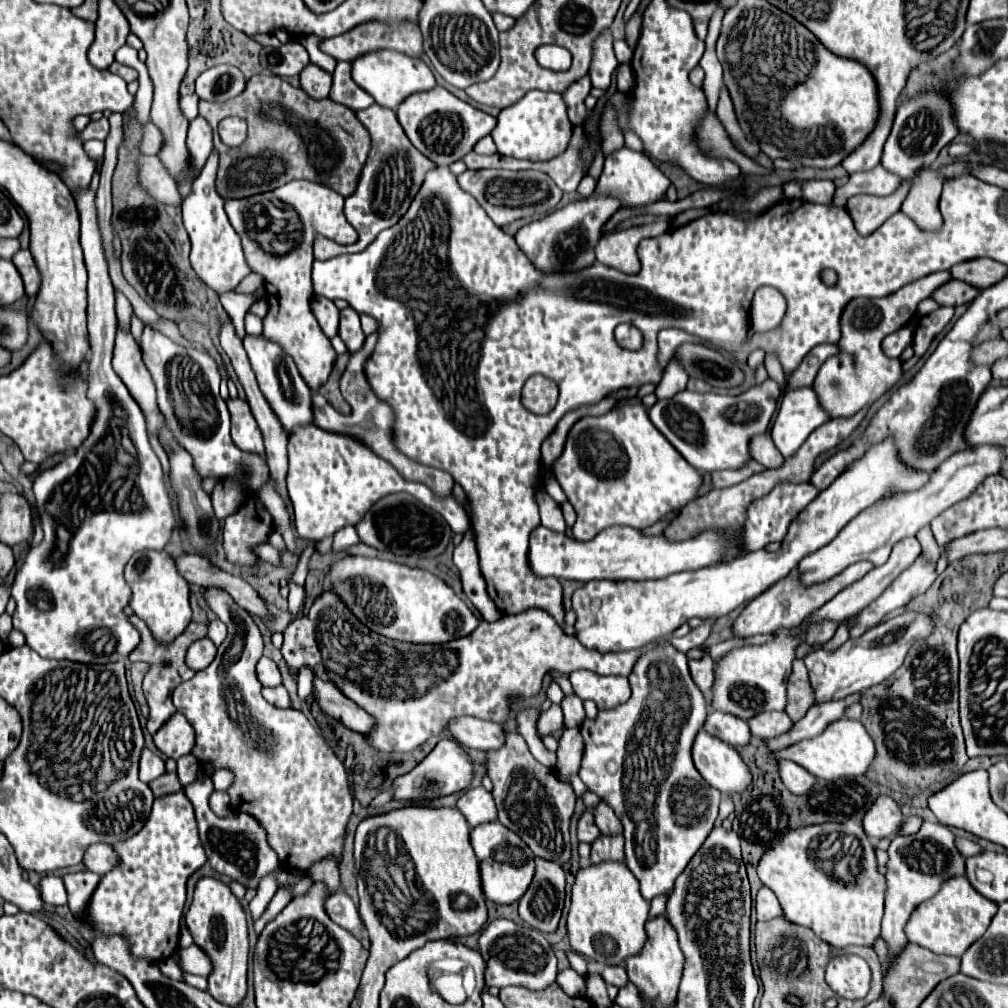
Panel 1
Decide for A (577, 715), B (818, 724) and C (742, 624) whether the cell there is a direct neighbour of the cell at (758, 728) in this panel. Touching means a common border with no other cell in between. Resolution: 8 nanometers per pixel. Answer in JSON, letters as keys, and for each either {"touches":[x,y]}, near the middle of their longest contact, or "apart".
{"A":"apart","B":{"touches":[781,735]},"C":"apart"}

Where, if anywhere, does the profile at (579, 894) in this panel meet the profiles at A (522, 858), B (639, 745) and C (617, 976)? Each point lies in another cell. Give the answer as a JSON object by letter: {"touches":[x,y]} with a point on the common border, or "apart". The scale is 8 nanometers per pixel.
{"A":"apart","B":{"touches":[637,881]},"C":{"touches":[614,965]}}

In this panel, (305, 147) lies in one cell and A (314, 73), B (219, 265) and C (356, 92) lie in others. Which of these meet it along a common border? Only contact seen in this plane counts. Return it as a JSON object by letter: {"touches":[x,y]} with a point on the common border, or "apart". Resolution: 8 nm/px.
{"A":{"touches":[311,96]},"B":{"touches":[215,175]},"C":{"touches":[342,104]}}

